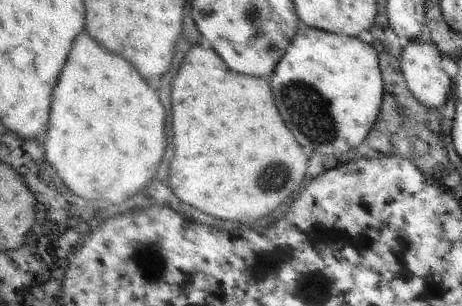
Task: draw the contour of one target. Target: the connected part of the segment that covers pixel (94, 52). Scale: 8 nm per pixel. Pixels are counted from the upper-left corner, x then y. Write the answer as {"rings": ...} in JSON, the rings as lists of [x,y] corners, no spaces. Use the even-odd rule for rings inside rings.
{"rings":[[[86,32],[76,38],[66,68],[60,72],[52,92],[50,120],[43,139],[45,158],[64,180],[68,190],[86,200],[108,200],[122,204],[146,188],[162,162],[166,150],[164,136],[164,106],[156,92],[140,78],[140,74],[118,54],[110,54],[100,44],[92,42]]]}

